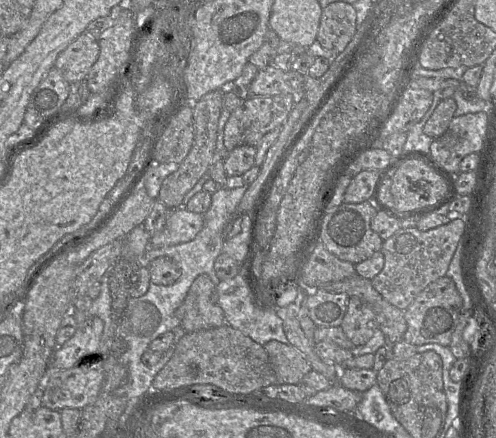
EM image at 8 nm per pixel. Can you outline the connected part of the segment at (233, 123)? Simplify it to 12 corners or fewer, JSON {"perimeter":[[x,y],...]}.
{"perimeter":[[292,94],[250,97],[223,131],[229,152],[281,127]]}

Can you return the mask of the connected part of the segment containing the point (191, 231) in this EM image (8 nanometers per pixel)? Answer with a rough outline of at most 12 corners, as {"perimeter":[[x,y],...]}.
{"perimeter":[[173,210],[164,227],[150,237],[151,247],[193,240],[203,214]]}

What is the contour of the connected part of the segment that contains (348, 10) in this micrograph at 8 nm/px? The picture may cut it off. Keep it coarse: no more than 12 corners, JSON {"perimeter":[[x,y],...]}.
{"perimeter":[[352,4],[322,10],[317,41],[341,53],[357,30]]}

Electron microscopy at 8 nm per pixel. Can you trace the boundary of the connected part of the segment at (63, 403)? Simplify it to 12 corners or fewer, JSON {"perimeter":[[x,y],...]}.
{"perimeter":[[104,360],[51,369],[43,404],[82,410],[97,399]]}

